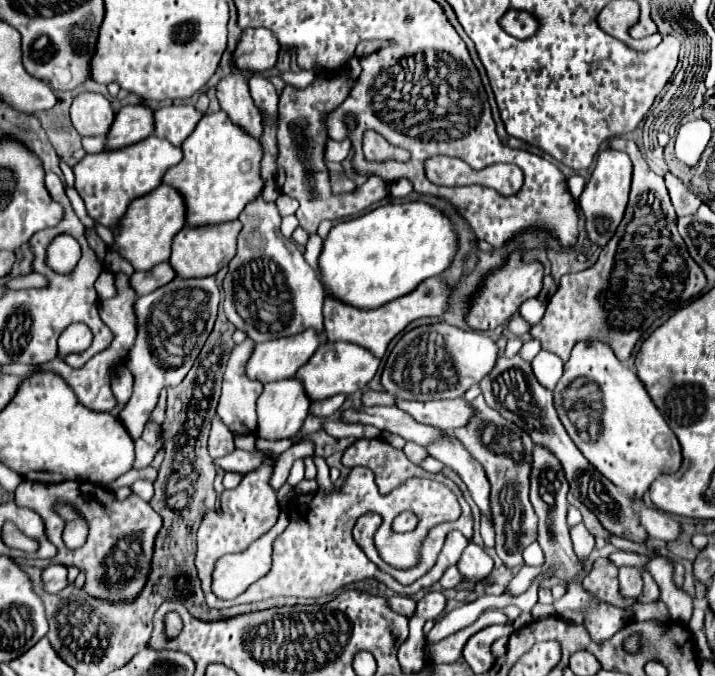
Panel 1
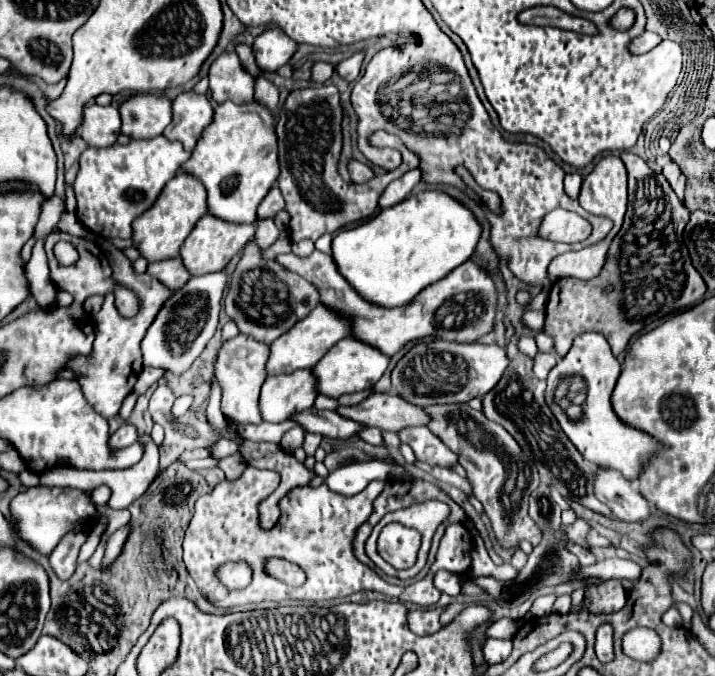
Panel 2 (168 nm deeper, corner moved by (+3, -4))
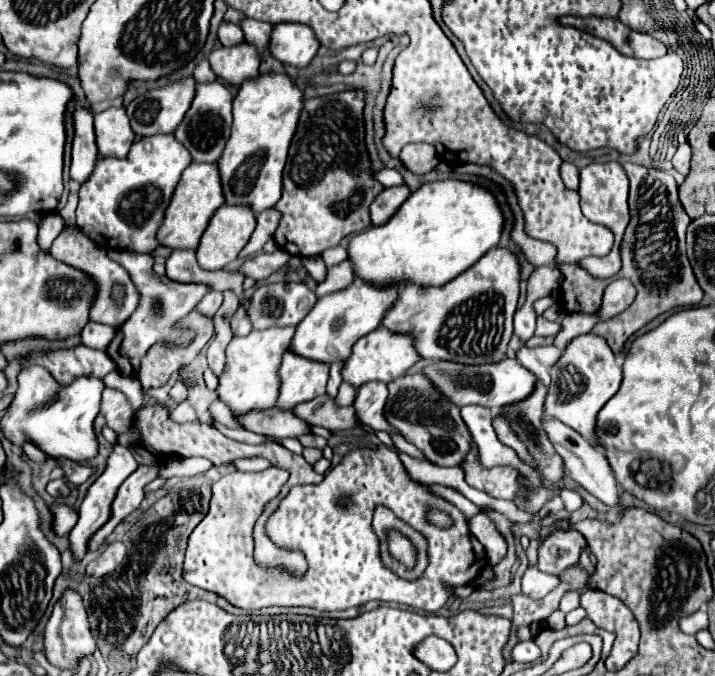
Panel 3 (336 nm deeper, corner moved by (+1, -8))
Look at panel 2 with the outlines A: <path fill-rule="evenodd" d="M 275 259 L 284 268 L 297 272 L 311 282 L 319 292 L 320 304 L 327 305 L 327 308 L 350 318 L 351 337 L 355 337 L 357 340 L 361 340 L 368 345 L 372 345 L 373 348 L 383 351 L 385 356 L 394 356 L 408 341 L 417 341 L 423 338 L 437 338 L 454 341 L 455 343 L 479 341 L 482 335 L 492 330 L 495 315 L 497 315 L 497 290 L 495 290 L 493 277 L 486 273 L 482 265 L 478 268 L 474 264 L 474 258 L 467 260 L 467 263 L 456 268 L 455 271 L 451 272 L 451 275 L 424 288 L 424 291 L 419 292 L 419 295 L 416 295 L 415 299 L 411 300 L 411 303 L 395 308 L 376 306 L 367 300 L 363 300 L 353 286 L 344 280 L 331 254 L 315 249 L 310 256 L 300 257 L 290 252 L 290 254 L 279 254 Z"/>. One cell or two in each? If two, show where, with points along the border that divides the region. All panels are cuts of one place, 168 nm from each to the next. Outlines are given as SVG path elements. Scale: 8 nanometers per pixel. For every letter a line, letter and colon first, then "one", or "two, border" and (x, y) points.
A: one

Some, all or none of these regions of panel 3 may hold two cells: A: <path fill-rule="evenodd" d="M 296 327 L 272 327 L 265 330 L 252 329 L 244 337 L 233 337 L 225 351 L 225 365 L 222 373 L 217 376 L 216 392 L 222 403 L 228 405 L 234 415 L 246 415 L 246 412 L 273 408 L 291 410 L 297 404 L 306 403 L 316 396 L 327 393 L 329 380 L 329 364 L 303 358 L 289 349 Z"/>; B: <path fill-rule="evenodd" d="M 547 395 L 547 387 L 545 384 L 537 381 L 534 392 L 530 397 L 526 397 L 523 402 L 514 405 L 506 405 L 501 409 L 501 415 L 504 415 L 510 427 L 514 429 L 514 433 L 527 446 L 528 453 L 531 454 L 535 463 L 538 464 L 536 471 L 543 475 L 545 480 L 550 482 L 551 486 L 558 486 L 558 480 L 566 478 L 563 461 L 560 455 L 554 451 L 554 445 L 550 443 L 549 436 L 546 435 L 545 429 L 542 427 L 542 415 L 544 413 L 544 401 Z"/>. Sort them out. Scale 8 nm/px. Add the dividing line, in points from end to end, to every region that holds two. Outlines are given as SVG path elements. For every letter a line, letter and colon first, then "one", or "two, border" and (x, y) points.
A: two, border (289, 349), (283, 352), (278, 369), (279, 384), (275, 404)
B: one

